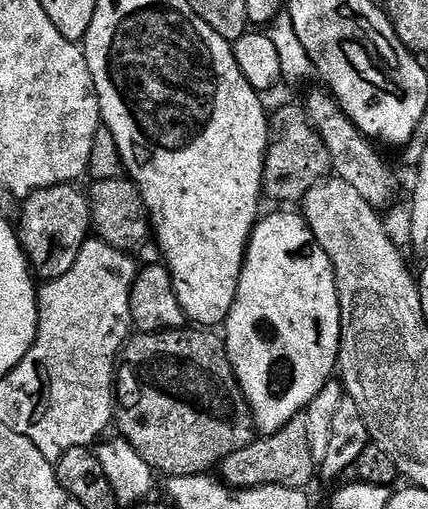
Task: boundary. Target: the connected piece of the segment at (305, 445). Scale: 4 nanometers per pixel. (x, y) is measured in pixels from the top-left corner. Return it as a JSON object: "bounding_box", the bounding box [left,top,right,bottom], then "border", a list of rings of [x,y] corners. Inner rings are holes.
{"bounding_box":[218,415,318,490],"border":[[[301,415],[290,419],[290,423],[286,423],[286,427],[282,427],[276,433],[269,433],[261,436],[259,439],[252,440],[249,445],[242,447],[242,451],[234,451],[234,455],[230,455],[225,461],[220,462],[218,477],[229,489],[257,489],[263,485],[277,485],[287,489],[307,490],[309,488],[307,485],[312,480],[317,480],[318,461],[311,454],[306,417]]]}

